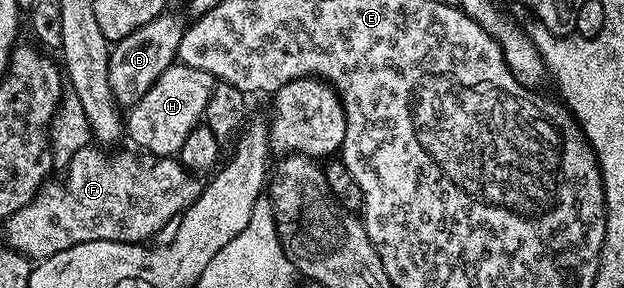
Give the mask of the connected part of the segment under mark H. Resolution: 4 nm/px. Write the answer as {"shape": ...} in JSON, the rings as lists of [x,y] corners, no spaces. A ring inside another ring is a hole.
{"shape":[[[181,64],[170,66],[164,76],[160,76],[160,80],[156,80],[156,84],[152,84],[144,96],[140,96],[138,103],[129,107],[124,118],[124,130],[128,138],[138,145],[135,147],[139,151],[147,154],[177,155],[189,133],[203,121],[215,81],[211,74],[200,68]]]}

